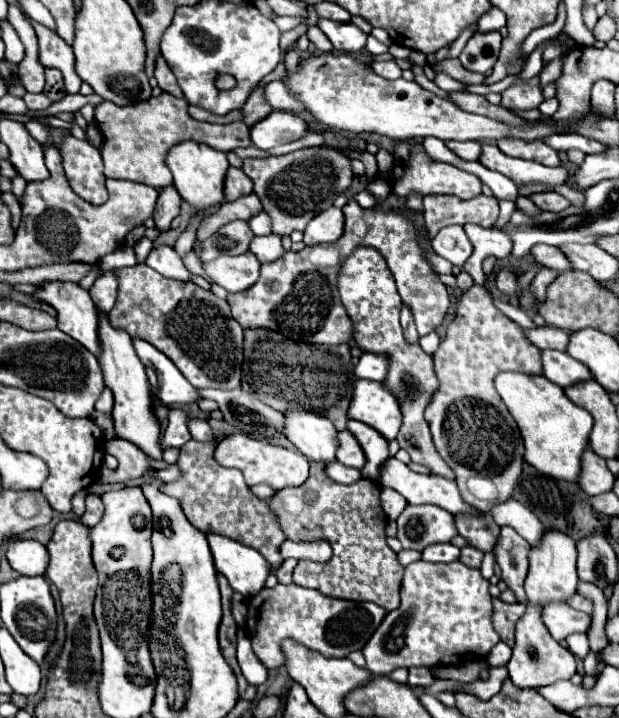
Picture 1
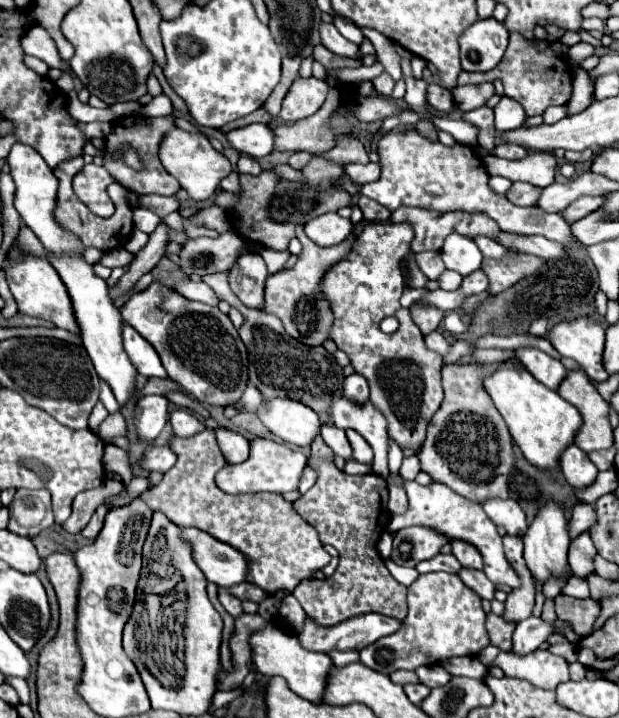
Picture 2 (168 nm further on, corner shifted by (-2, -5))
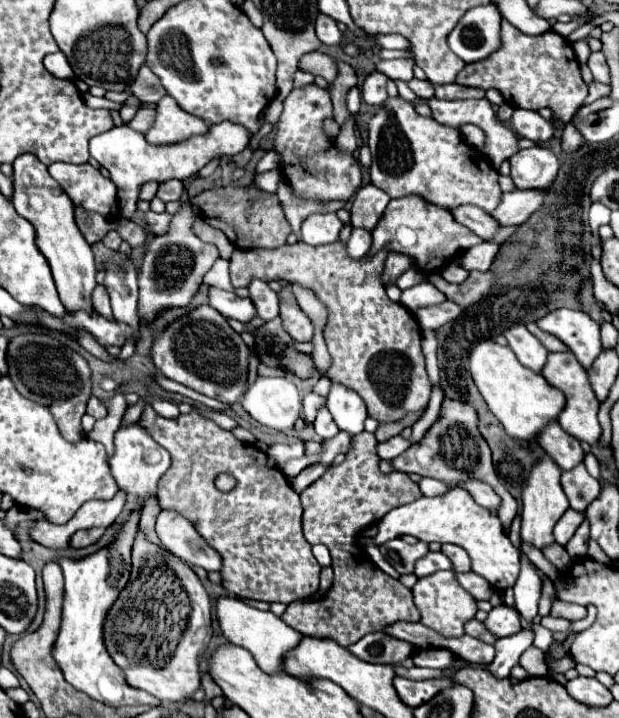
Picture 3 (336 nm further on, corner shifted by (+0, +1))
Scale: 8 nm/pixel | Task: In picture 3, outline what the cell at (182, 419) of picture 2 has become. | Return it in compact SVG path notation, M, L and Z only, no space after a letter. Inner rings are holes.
M154 399L150 405L152 405L152 409L154 409L158 415L162 415L162 417L166 417L166 419L176 419L176 417L180 415L178 405L174 405L174 403L170 403L170 401Z

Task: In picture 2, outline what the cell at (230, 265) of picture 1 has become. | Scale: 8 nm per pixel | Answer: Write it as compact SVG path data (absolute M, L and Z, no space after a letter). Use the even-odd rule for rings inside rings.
M244 253L228 271L228 285L232 293L254 309L264 307L264 279L268 277L266 263L258 253Z

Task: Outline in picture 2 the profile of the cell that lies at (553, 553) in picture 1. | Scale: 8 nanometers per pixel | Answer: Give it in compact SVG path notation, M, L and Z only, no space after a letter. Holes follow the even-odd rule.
M546 503L536 519L530 523L526 535L524 535L524 559L532 573L534 583L542 585L550 577L568 577L568 547L570 547L570 535L568 535L568 521L564 519L564 513L558 509L556 503Z

